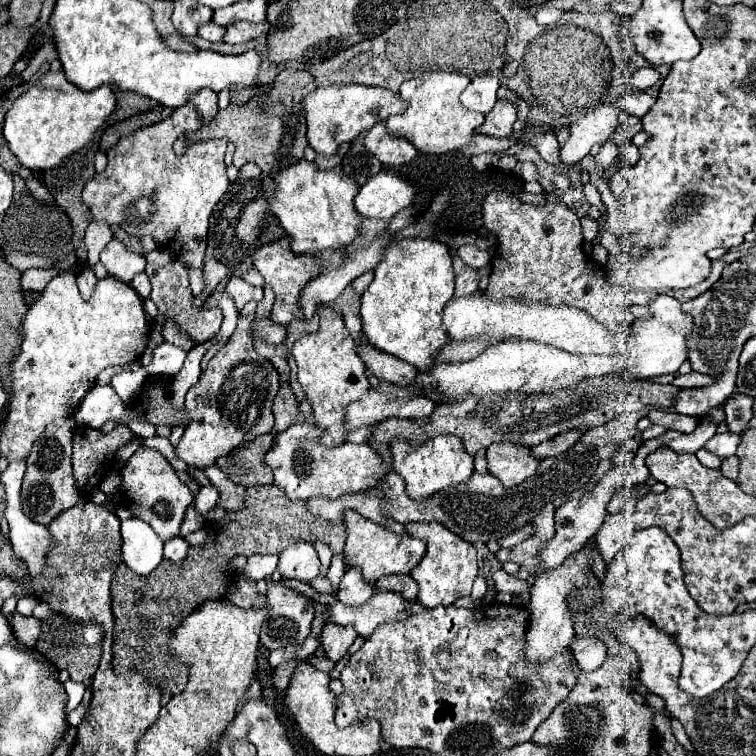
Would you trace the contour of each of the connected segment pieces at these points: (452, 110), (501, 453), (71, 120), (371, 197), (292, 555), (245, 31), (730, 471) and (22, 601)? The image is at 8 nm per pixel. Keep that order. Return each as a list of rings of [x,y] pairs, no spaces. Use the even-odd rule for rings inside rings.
[[[427,72],[419,78],[401,84],[399,94],[409,102],[407,110],[397,116],[387,118],[387,128],[395,136],[403,136],[415,144],[419,152],[425,154],[447,154],[471,142],[475,130],[483,124],[485,116],[467,110],[459,94],[467,88],[469,78],[455,72]]]
[[[497,442],[487,448],[487,464],[489,472],[497,476],[505,488],[513,488],[533,476],[541,460],[535,458],[527,446]]]
[[[61,70],[47,72],[35,86],[21,94],[5,114],[3,136],[11,152],[25,168],[49,170],[55,168],[65,156],[85,148],[85,144],[93,140],[97,128],[115,110],[115,102],[115,94],[109,84],[103,84],[91,92],[83,92],[75,84],[67,82]]]
[[[383,170],[367,180],[355,196],[355,210],[363,218],[393,218],[415,198],[415,188],[401,176]]]
[[[293,542],[279,554],[279,572],[281,576],[311,582],[319,576],[321,562],[317,550],[311,542]]]
[[[235,22],[235,24],[227,24],[223,42],[227,42],[227,44],[243,44],[243,42],[259,38],[267,30],[269,30],[269,22],[259,22],[259,24]]]
[[[731,456],[724,459],[720,469],[725,477],[736,481],[739,473],[739,459],[736,456]]]
[[[23,596],[23,598],[19,598],[19,602],[17,602],[17,610],[23,614],[23,616],[31,616],[31,612],[33,612],[33,608],[37,606],[37,598],[33,598],[33,596]]]

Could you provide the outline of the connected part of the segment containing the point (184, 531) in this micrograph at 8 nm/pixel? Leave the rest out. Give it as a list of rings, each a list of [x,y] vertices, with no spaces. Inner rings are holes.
[[[191,504],[191,506],[187,508],[185,518],[183,518],[183,524],[181,524],[181,536],[187,536],[187,534],[203,528],[203,524],[205,524],[205,518],[203,518],[201,514],[195,514],[195,508],[193,508],[193,504]]]

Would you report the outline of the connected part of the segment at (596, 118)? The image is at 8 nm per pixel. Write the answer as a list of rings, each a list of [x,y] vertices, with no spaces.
[[[601,104],[587,116],[575,120],[569,126],[569,142],[561,148],[561,160],[565,164],[577,164],[583,156],[589,154],[593,144],[603,144],[611,138],[619,124],[619,106],[613,104]]]

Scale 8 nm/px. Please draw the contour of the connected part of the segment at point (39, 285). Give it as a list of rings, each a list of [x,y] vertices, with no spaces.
[[[27,270],[21,276],[21,288],[31,292],[43,292],[47,282],[57,274],[57,270]]]

